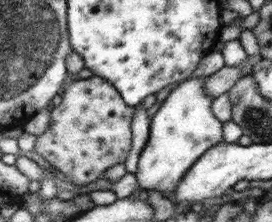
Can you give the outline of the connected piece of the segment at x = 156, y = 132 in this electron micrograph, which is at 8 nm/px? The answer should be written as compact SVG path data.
M197 77L181 82L155 112L150 123L150 134L138 159L135 177L142 194L157 191L169 200L183 175L210 147L224 141L223 123L213 115L211 104L214 97L205 88L207 77Z

